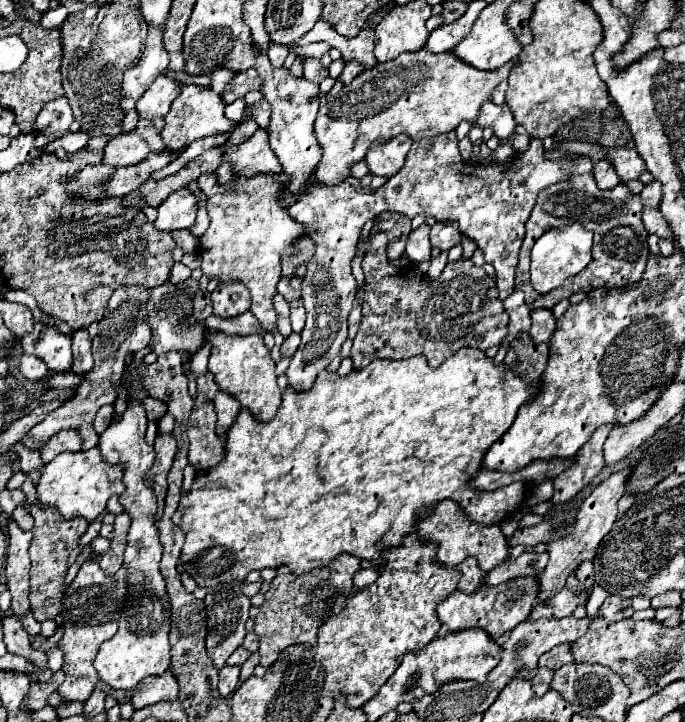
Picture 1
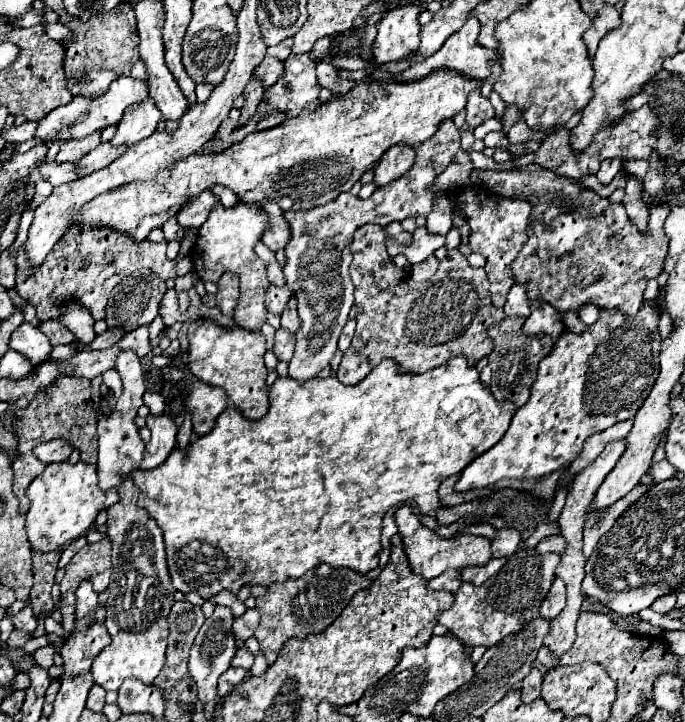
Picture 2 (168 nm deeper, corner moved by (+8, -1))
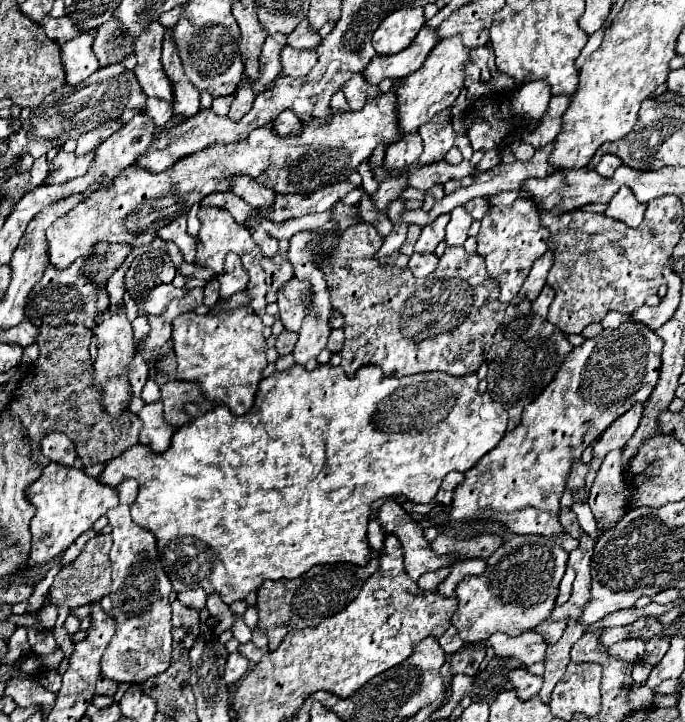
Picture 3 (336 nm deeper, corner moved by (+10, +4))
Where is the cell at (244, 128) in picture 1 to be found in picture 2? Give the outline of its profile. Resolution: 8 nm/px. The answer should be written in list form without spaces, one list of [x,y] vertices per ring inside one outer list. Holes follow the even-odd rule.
[[[252,78],[252,80],[248,82],[248,86],[246,86],[246,90],[244,90],[246,104],[244,104],[244,108],[240,110],[242,116],[240,116],[238,126],[244,126],[244,124],[252,118],[252,114],[256,112],[256,106],[258,106],[260,100],[262,100],[262,94],[264,94],[264,82],[260,82],[260,78]]]

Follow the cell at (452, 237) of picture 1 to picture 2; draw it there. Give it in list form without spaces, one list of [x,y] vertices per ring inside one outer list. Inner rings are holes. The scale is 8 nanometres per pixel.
[[[436,194],[436,202],[432,202],[432,214],[428,214],[426,228],[432,234],[446,236],[452,228],[452,204],[444,194]]]

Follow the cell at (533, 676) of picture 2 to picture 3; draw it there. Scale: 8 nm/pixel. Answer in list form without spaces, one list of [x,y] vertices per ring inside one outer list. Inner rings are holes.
[[[524,667],[512,669],[512,671],[508,673],[508,679],[510,679],[510,683],[514,685],[514,689],[516,689],[516,693],[518,693],[518,697],[520,697],[522,701],[538,695],[538,691],[542,689],[542,677],[540,677],[540,675],[532,675],[532,673],[530,673],[528,669],[524,669]]]

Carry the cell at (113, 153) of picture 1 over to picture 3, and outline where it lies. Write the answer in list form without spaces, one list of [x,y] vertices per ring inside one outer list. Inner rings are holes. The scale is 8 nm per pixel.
[[[58,151],[50,163],[50,171],[48,171],[48,177],[44,183],[54,185],[54,183],[66,183],[76,177],[82,177],[88,173],[92,161],[94,161],[94,153],[86,153],[86,155],[78,157],[74,153]]]

